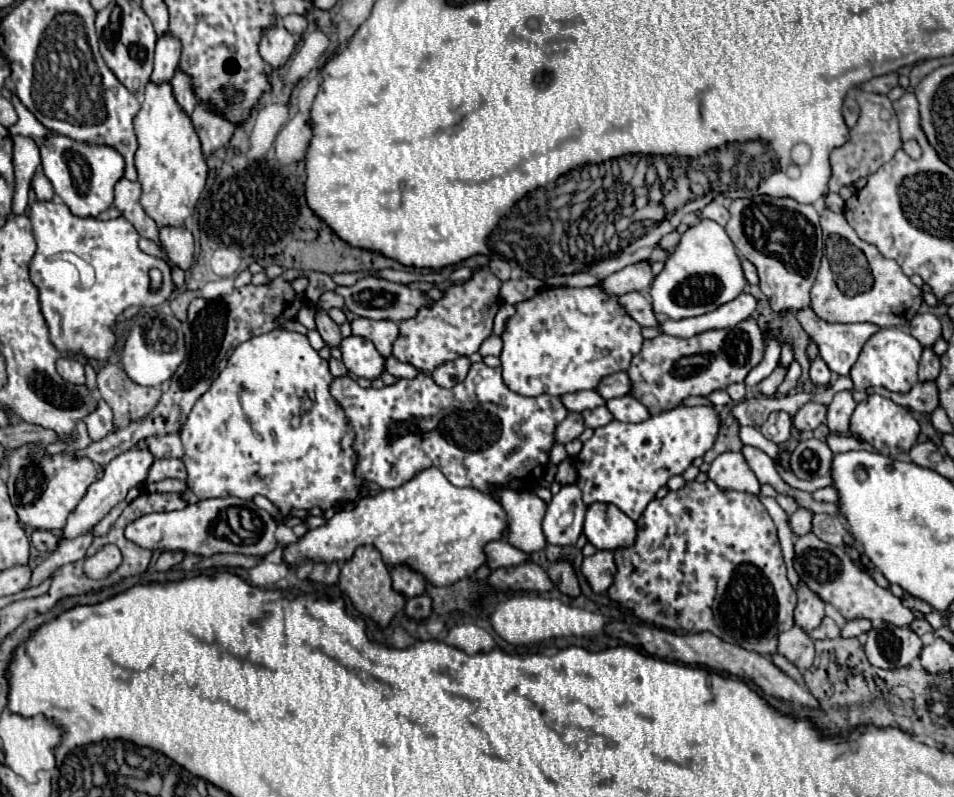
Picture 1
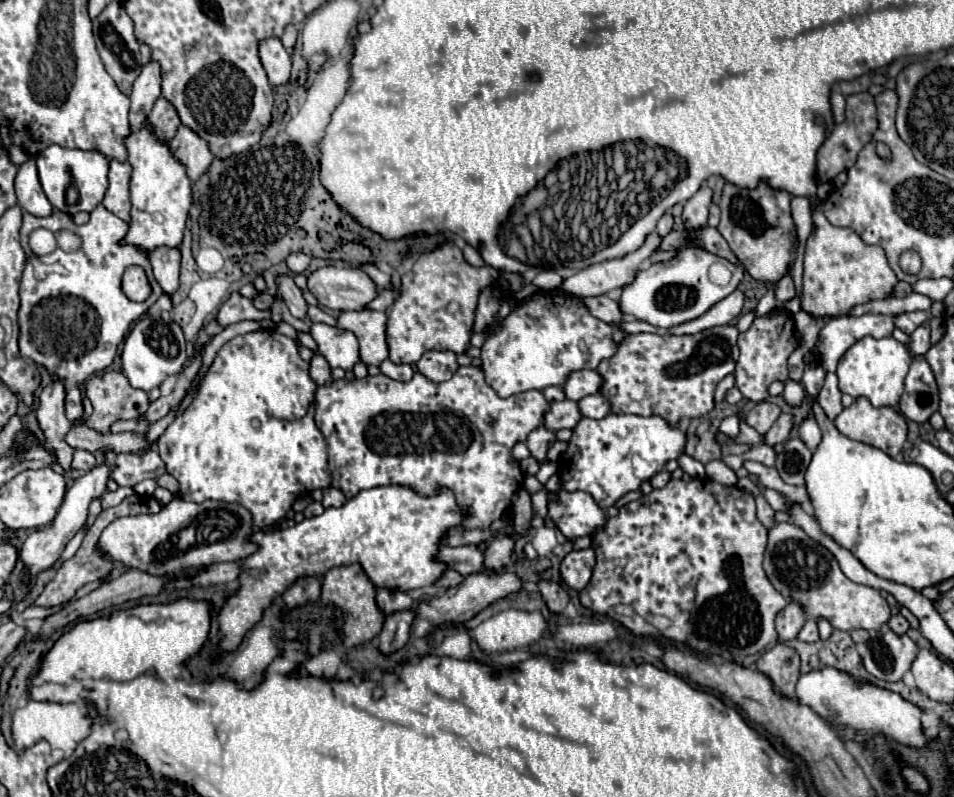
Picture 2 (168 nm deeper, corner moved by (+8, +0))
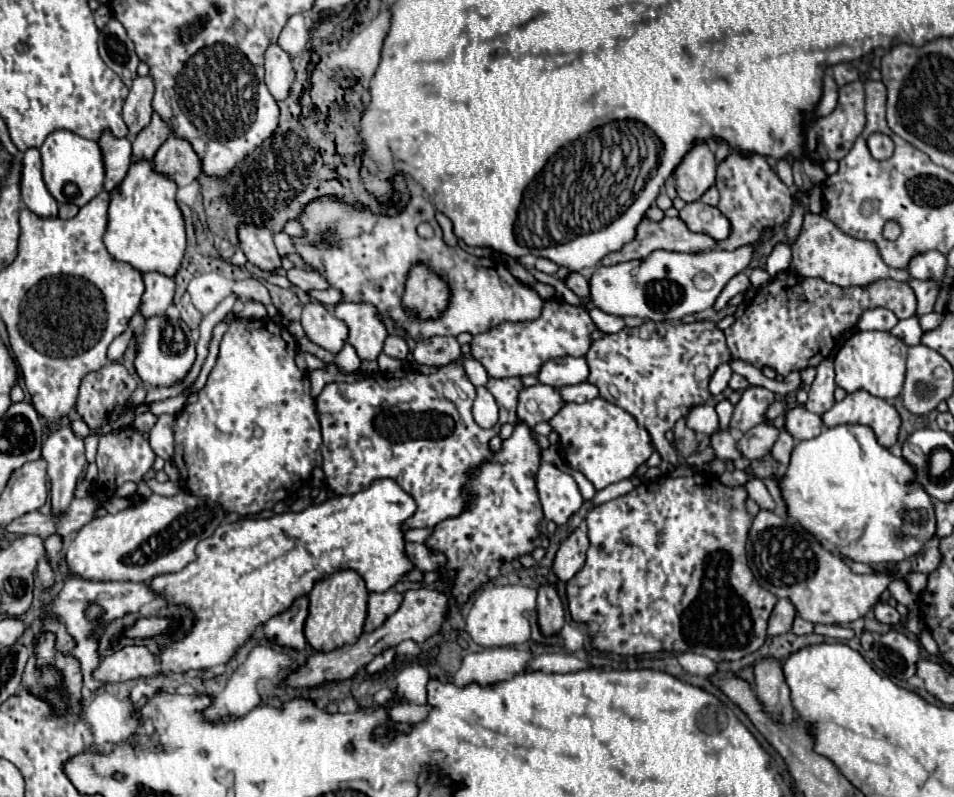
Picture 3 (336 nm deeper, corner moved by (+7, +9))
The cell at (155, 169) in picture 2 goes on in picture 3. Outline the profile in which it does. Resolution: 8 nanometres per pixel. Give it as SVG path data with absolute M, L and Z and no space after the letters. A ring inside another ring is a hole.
M138 161L128 169L118 191L110 191L108 229L104 245L114 261L130 263L140 273L158 271L174 277L186 249L184 219L176 205L176 183L152 171L152 161Z

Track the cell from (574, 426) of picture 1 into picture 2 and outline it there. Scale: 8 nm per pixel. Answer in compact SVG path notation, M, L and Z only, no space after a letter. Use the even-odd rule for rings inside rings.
M545 426L533 430L533 432L529 434L529 438L527 438L527 446L529 446L529 450L531 450L531 456L535 456L539 462L545 460L545 456L547 456L545 452L547 452L555 442L557 442L555 432L549 430L549 428L545 428Z

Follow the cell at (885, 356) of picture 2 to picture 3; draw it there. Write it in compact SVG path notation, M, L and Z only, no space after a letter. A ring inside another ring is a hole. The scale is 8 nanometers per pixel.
M888 331L854 333L836 353L836 359L834 359L836 385L848 393L864 389L870 395L886 401L896 399L902 391L902 383L906 375L906 351L908 347L902 343L902 339L890 335Z

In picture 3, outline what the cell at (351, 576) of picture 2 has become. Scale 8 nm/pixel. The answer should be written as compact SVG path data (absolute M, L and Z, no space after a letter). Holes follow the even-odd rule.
M350 569L336 571L330 577L318 581L308 595L308 617L304 635L316 651L334 651L342 645L356 643L362 635L368 607L368 589L364 579Z

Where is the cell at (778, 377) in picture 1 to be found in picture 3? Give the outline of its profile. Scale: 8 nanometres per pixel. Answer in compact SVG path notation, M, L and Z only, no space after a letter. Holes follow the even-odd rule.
M786 269L778 273L774 279L770 279L768 285L760 287L746 307L744 315L724 331L726 343L730 347L732 357L748 361L754 367L772 367L778 375L788 375L794 369L806 369L816 367L820 361L828 359L828 355L834 351L840 337L858 323L858 315L870 307L884 307L890 309L898 319L908 319L916 313L916 295L910 289L908 283L900 283L894 279L880 279L866 287L834 287L832 283L826 283L824 279L806 279L798 275L792 269Z

